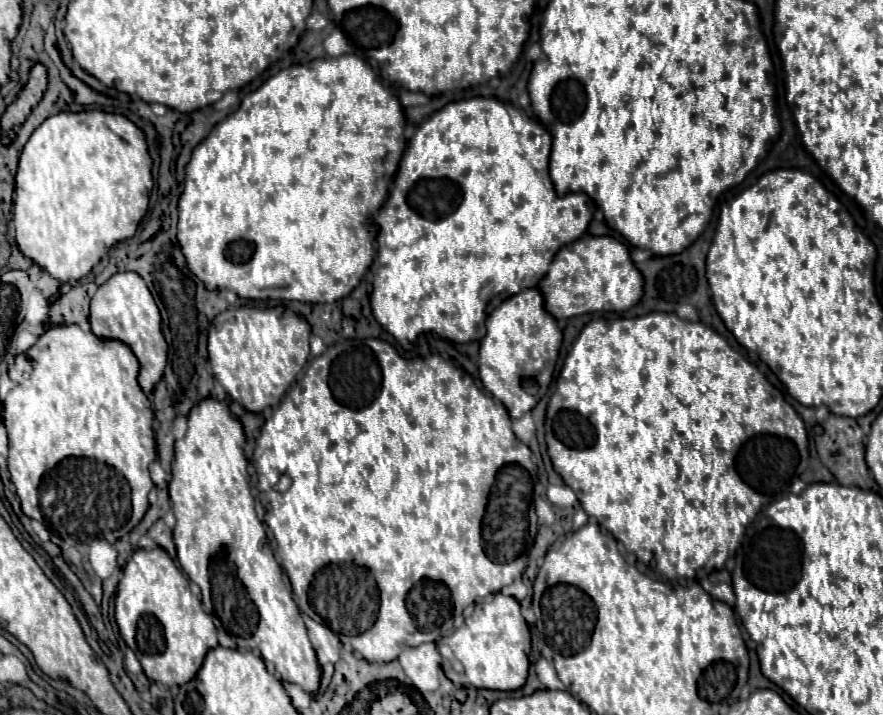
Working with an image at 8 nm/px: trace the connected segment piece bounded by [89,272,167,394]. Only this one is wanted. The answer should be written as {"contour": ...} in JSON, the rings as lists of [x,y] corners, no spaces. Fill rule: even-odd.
{"contour":[[[119,272],[113,274],[105,284],[101,284],[91,300],[91,330],[99,338],[115,338],[125,342],[141,362],[139,386],[145,394],[161,380],[167,364],[167,342],[161,332],[161,314],[159,308],[137,272]]]}

